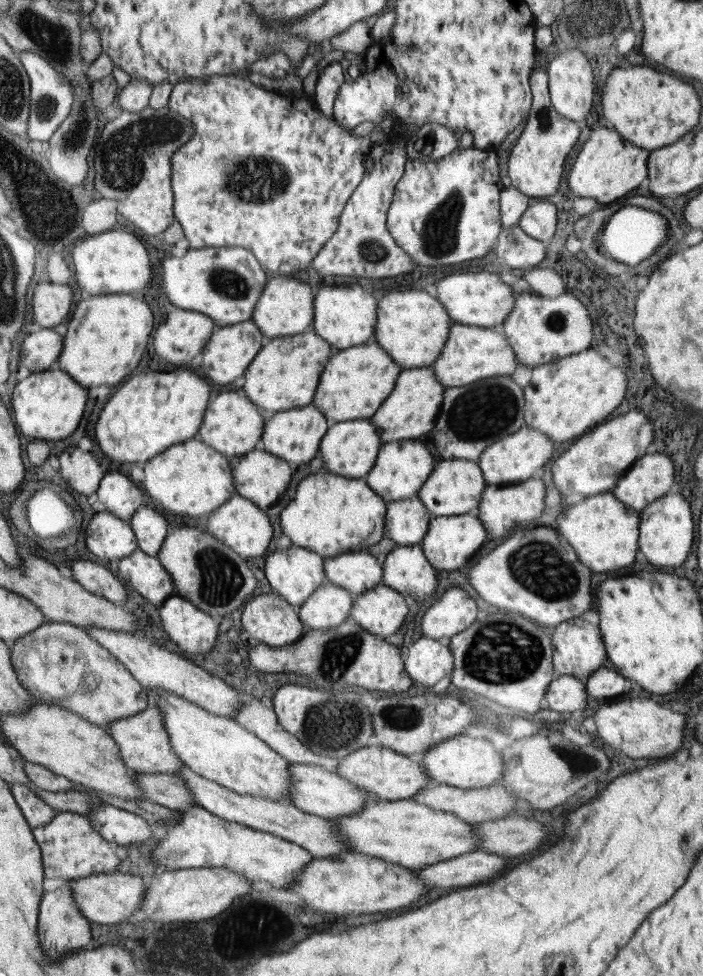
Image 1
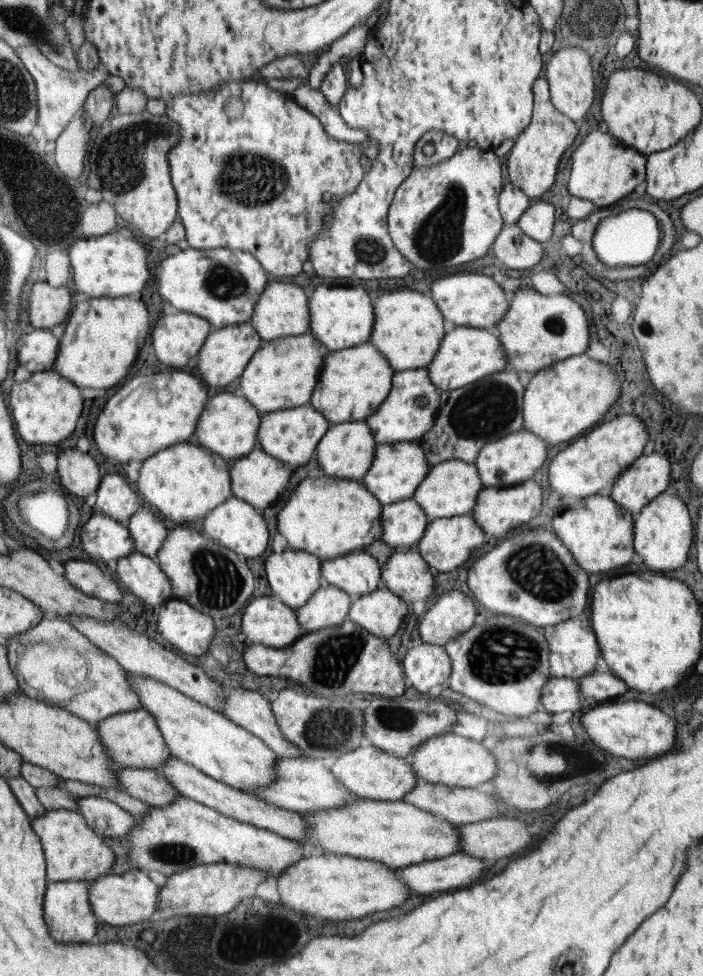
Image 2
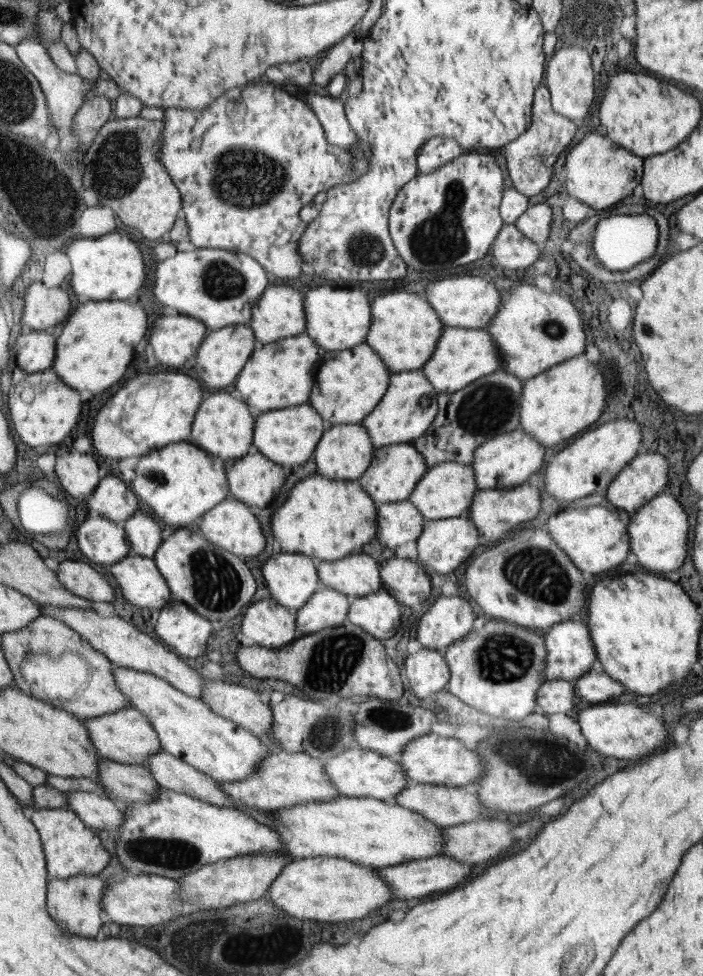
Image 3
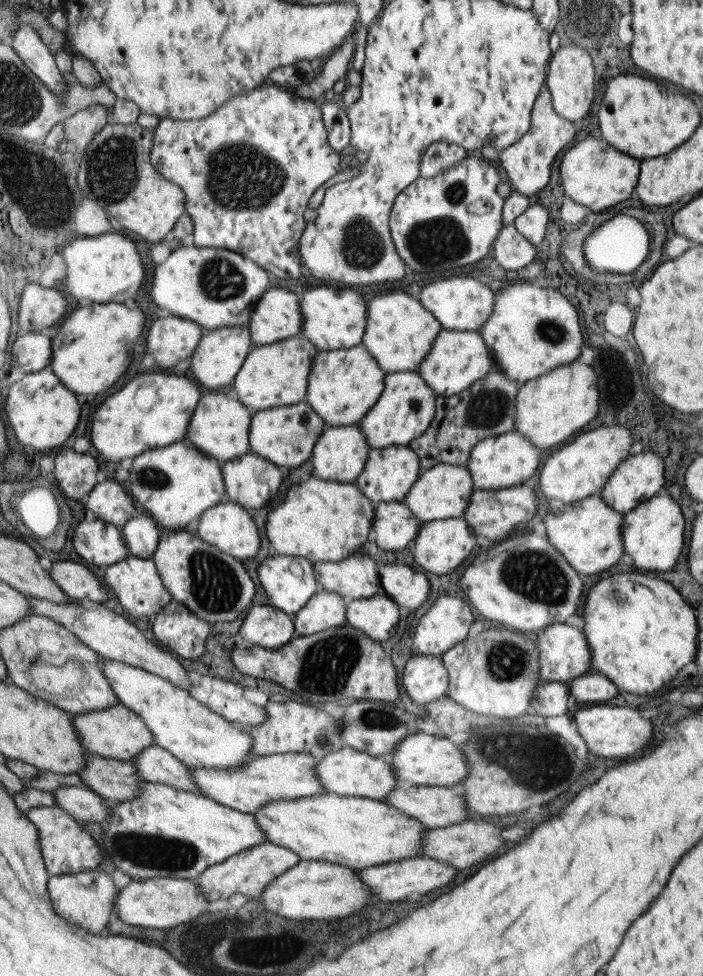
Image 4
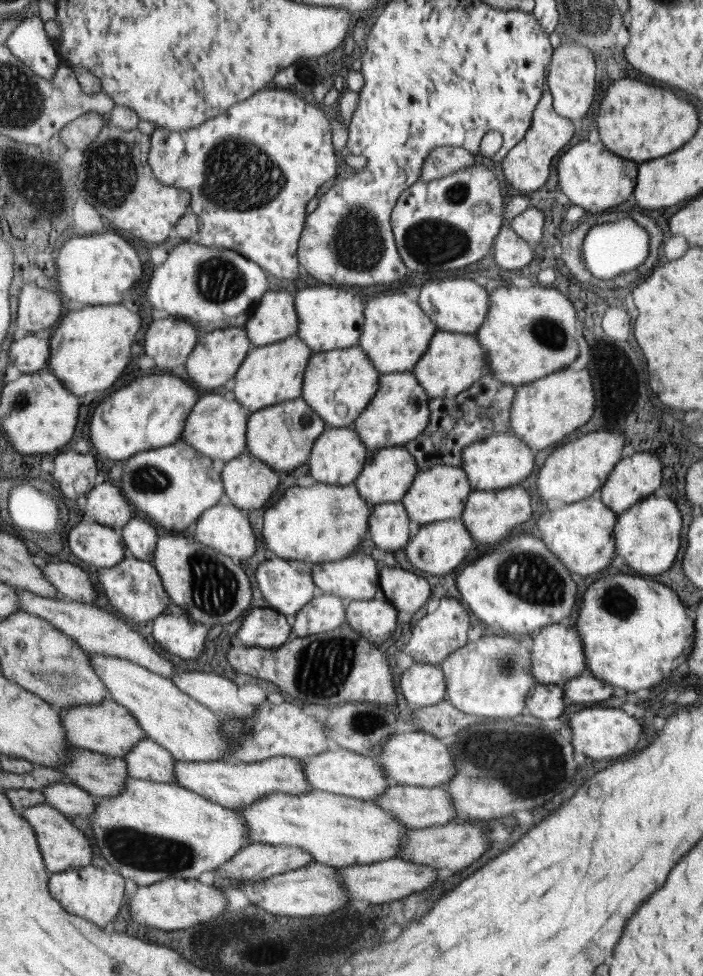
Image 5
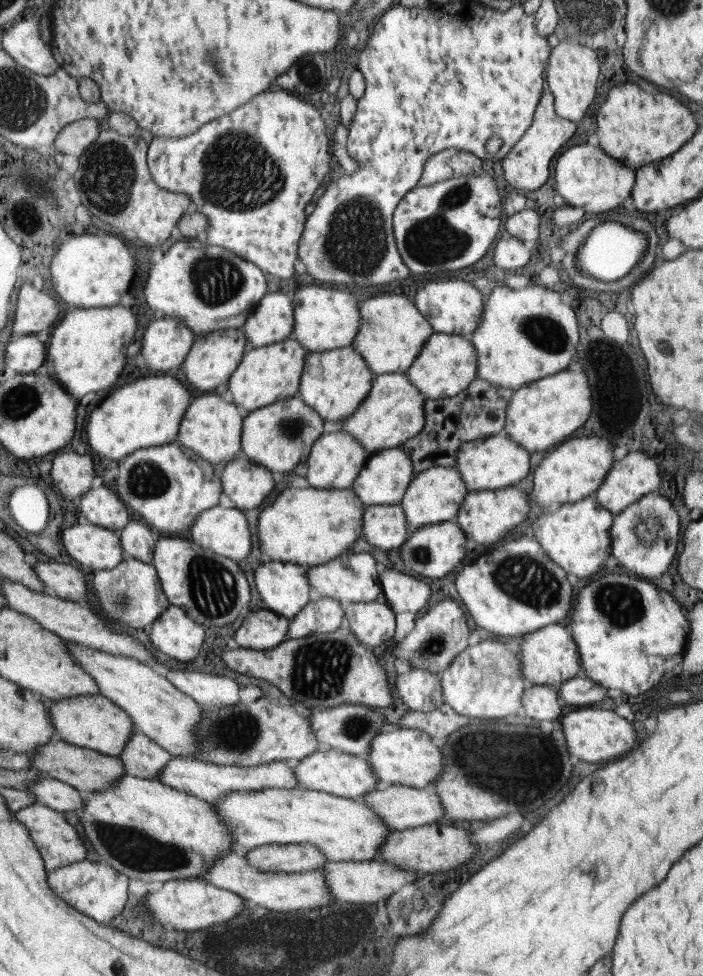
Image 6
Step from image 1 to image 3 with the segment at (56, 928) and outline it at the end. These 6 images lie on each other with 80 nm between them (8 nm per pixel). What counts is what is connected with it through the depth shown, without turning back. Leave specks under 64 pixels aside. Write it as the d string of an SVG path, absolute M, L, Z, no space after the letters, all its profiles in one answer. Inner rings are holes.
M82 875L54 879L49 886L49 913L70 934L96 936L102 928L102 897L109 886L100 875Z

